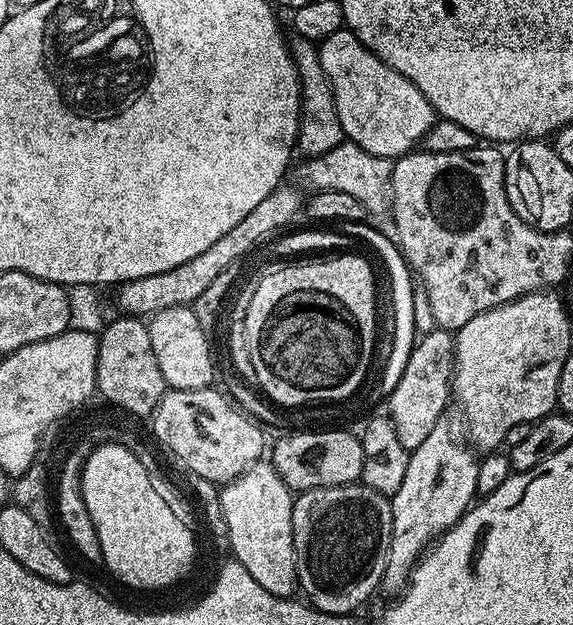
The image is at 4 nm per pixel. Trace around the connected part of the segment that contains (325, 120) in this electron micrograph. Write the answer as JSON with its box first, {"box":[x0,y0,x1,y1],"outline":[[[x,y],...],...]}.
{"box":[290,34,346,158],"outline":[[[296,34],[291,37],[290,51],[300,79],[300,125],[296,135],[299,155],[311,158],[327,154],[344,142],[346,137],[342,122],[338,122],[338,106],[334,106],[334,90],[330,86],[330,78],[326,78],[326,70],[322,70],[320,49],[315,43]]]}

